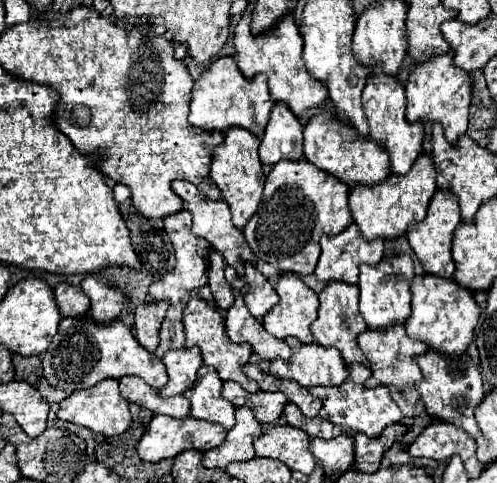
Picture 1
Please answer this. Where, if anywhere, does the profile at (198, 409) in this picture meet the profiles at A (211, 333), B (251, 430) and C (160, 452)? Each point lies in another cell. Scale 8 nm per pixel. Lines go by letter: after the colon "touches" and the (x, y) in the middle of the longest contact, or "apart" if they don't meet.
A: touches (216, 371)
B: touches (235, 419)
C: touches (209, 421)

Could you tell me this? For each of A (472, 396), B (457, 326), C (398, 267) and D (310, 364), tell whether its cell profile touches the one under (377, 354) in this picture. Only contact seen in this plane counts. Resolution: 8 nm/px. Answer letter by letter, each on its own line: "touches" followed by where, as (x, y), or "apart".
A: touches (419, 367)
B: touches (413, 337)
C: touches (386, 326)
D: apart

